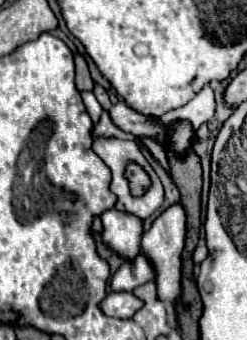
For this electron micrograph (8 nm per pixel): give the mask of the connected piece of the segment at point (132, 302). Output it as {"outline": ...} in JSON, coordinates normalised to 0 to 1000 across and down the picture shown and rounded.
{"outline":[[[445,859],[405,888],[405,912],[453,935],[534,935],[567,900],[567,876],[551,876],[534,859]]]}

